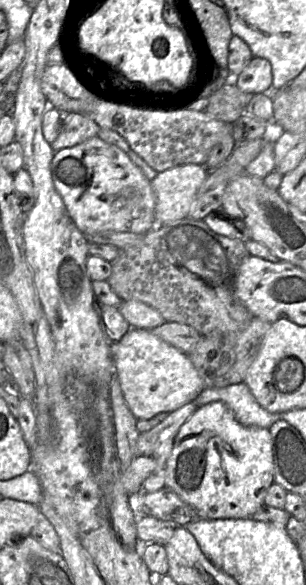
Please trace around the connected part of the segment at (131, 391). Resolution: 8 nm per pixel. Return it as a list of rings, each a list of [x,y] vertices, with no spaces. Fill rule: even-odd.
[[[131,327],[129,331],[111,346],[113,369],[124,399],[137,419],[151,419],[161,412],[172,412],[193,402],[204,388],[203,381],[188,355],[163,341],[148,329]]]

